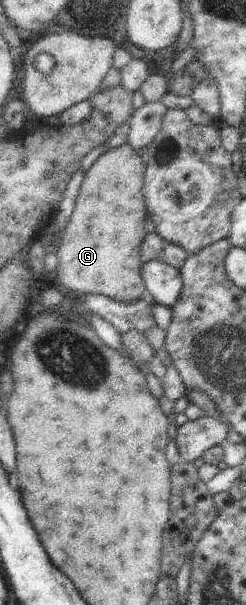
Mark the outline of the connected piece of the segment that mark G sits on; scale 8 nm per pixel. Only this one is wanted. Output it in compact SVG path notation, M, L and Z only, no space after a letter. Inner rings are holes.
M126 142L120 147L106 150L87 171L75 199L74 211L62 232L62 243L56 252L60 263L55 269L55 283L73 290L76 300L83 299L84 295L102 294L122 303L130 303L142 297L145 283L141 274L144 266L141 262L141 245L147 234L144 221L148 218L143 194L146 170L146 159L140 157Z

